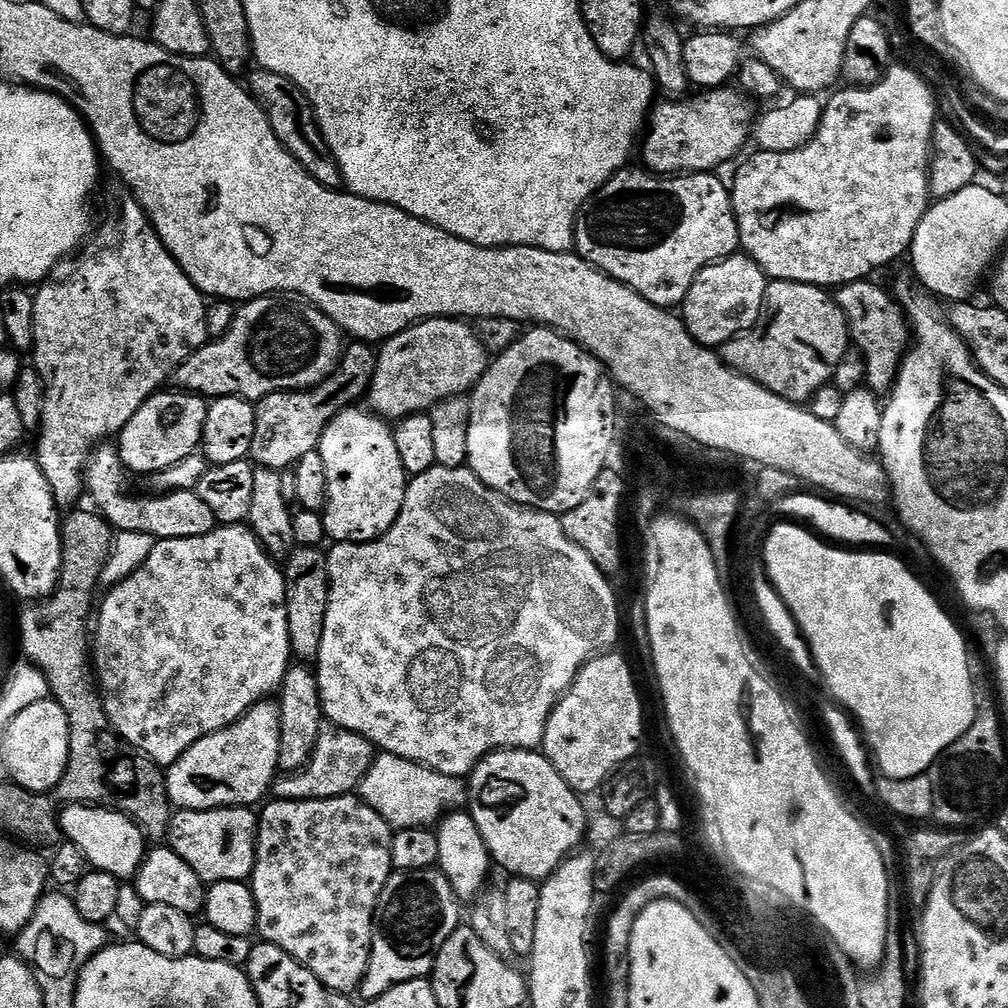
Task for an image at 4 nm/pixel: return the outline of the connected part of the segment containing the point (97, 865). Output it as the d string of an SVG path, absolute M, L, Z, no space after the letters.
M69 804L59 813L58 819L63 839L78 846L95 871L110 874L121 882L131 881L139 872L146 855L146 837L125 812L87 804Z

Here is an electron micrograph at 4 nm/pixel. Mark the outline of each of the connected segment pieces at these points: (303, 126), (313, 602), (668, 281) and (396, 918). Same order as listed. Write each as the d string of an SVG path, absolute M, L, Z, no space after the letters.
M257 67L255 71L256 73L246 80L246 87L251 92L252 99L257 100L262 106L266 118L270 118L270 126L282 142L282 146L318 183L327 188L339 189L342 184L340 166L332 157L328 143L320 135L312 106L303 92L297 84L290 82L290 78L282 78L282 74L274 74L262 67Z
M298 546L285 561L286 622L290 626L292 654L297 661L312 662L322 650L322 634L326 630L326 610L329 609L329 568L325 551Z
M625 166L621 168L620 171L615 172L615 174L581 206L580 213L576 215L576 243L574 248L587 264L593 264L594 267L599 268L600 271L604 272L607 276L613 276L618 282L622 282L627 288L632 288L639 296L646 298L652 304L657 304L660 308L672 310L677 306L683 305L686 294L694 282L694 278L706 265L725 260L727 256L737 255L738 249L740 248L740 231L738 230L736 215L732 209L732 194L729 185L725 183L725 181L723 184L723 182L716 177L716 174L712 172L672 174L665 178L663 175L653 174L643 167L640 167L641 169L632 167L633 166Z
M439 870L433 871L431 875L428 872L393 874L382 890L376 907L372 949L366 961L364 981L358 989L361 1001L378 998L402 982L431 977L442 946L446 946L450 934L461 927L460 907L461 901Z

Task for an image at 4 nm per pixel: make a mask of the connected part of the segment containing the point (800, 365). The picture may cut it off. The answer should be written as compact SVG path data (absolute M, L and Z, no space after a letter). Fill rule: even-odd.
M773 280L768 286L760 320L748 332L740 333L723 345L722 359L729 368L743 372L751 380L757 380L763 388L768 388L774 394L793 402L808 402L819 388L835 377L836 367L849 350L848 319L825 289L813 284Z

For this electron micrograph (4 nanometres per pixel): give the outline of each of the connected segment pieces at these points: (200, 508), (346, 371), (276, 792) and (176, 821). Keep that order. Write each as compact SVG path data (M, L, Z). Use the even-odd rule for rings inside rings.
M104 442L93 451L86 469L86 492L101 516L112 525L116 532L141 532L150 534L156 540L170 538L198 538L210 534L217 527L214 510L202 502L195 490L179 490L152 496L131 496L128 493L128 476L119 451Z
M367 342L349 343L335 370L318 386L303 388L301 392L275 392L258 401L251 459L261 467L288 470L299 462L302 454L317 451L326 426L367 393L377 355L377 349Z
M325 722L318 734L311 762L301 772L281 775L273 783L271 795L278 800L325 800L351 796L366 778L377 755L376 745L362 738L362 734Z
M251 807L215 808L197 812L177 811L168 827L167 843L202 878L205 885L247 881L256 861L256 835L260 829L257 813Z

